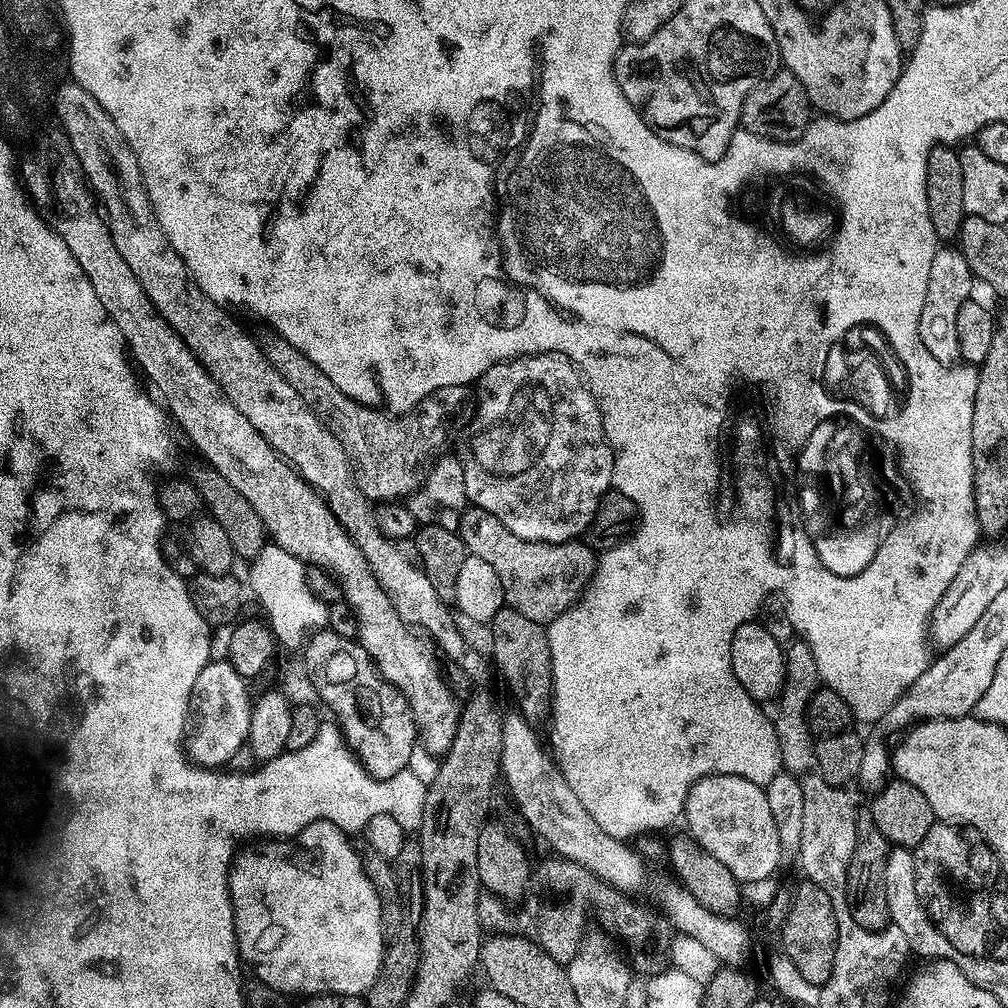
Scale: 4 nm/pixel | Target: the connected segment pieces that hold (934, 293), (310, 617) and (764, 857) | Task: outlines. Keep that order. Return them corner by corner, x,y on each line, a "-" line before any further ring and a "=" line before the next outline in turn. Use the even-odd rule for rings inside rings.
937,247
930,262
930,282
926,286
926,302
922,302
922,314
918,318
918,334
928,353
934,354
938,362
949,366
960,360
958,310
962,310
962,306
973,295
972,284
974,285
972,271
959,247
=
272,542
266,544
259,555
250,562
249,589
260,600
268,616
268,624
279,641
300,638
306,632
316,632
327,627
329,605
310,589
305,563
289,551
=
735,774
704,776
690,790
682,820
688,823
687,835
694,837
706,854
714,854
714,858
745,885
768,880
776,867
781,867
778,830
770,814
767,791
759,783

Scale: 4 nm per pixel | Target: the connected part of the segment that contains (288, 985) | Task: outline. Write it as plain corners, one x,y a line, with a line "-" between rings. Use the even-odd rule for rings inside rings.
316,820
315,823
309,824
303,832
299,833
298,841
300,845
297,846
293,852
283,852
282,849
276,848
273,852
244,852
235,857
233,868
228,876
229,891
232,894
232,915
236,917
236,940
240,944
244,944
244,952
254,962
254,967
260,968
260,976
264,976
266,984
276,984
276,988
284,988
285,990
291,990
292,992
322,992
325,990
335,991
352,991
360,992
363,988
368,988
368,984
372,984
372,976
378,975
380,968
380,943
386,938
386,932
384,932
383,920
386,920
386,909
382,903
381,893
378,891
375,884
372,883
372,877
369,869
364,869
364,864
360,861
360,856
356,853
356,848
351,844
349,833
345,832
343,828
340,828
336,824
331,824
329,820

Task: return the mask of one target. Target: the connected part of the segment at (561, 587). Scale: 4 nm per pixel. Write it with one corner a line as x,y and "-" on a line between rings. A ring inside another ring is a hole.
475,506
469,507
463,513
462,535
464,544
471,555
483,558
486,562
490,562
490,566
494,566
494,570
502,582
505,605
518,610
518,614
526,614
526,618
545,626
551,624
554,618
558,618
569,606
575,604
584,589
588,587
589,580
596,575
597,553
595,551
592,553
583,544
585,542
583,539
567,540
561,544
523,540
518,538
518,534
514,534
514,530
506,530
506,526
502,526
502,522
498,522
498,518
494,518
494,514

